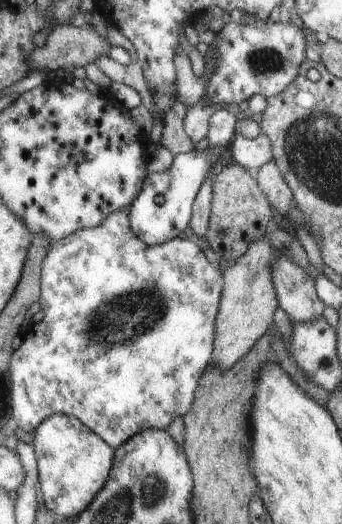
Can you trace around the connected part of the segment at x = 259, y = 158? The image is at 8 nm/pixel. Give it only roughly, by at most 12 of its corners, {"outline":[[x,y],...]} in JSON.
{"outline":[[263,133],[252,139],[236,135],[231,158],[255,172],[272,157]]}

